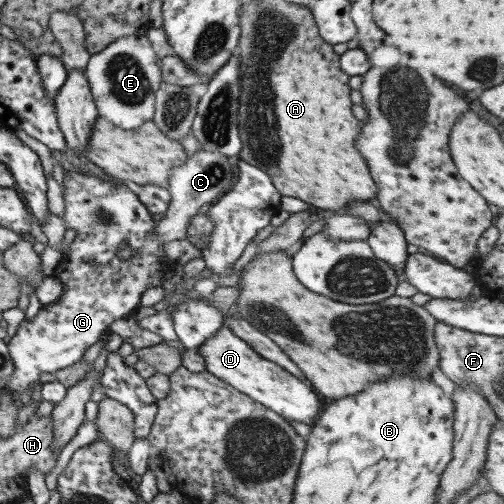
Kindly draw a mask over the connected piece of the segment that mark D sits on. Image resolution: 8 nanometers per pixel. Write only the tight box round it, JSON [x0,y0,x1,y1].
[196,324,320,424]

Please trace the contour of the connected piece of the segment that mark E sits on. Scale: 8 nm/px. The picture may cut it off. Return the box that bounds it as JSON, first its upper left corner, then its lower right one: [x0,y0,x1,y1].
[85,33,162,130]

